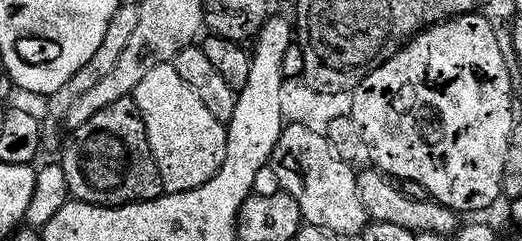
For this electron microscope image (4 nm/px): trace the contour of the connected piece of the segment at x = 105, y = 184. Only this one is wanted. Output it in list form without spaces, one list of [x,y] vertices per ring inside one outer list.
[[[135,98],[106,105],[82,129],[71,132],[70,138],[62,147],[62,166],[69,196],[75,202],[92,203],[95,207],[127,207],[130,203],[149,203],[165,194]]]

